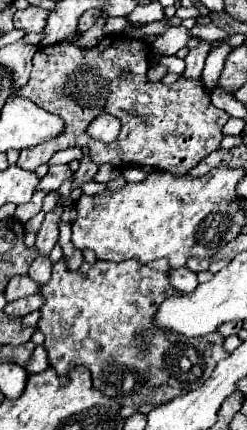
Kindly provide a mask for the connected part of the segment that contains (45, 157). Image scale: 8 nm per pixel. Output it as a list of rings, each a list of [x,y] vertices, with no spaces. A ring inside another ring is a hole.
[[[104,37],[100,43],[96,43],[90,49],[82,49],[82,47],[76,47],[74,43],[66,43],[66,41],[48,45],[48,47],[40,47],[38,53],[34,55],[30,79],[24,87],[18,89],[18,95],[24,99],[30,99],[32,103],[36,103],[38,107],[42,107],[50,113],[60,115],[64,119],[65,129],[58,137],[46,143],[20,151],[17,165],[24,170],[34,171],[36,167],[47,164],[58,151],[68,149],[68,147],[88,145],[90,159],[96,165],[108,163],[114,167],[124,168],[130,163],[138,163],[138,165],[162,169],[162,171],[168,171],[174,175],[186,175],[208,153],[216,151],[224,137],[222,127],[230,119],[230,115],[212,105],[210,91],[204,89],[202,81],[178,79],[172,85],[148,81],[148,77],[146,77],[148,53],[150,53],[148,45],[142,39],[132,39],[132,37]],[[102,113],[114,115],[122,123],[120,135],[112,143],[96,141],[86,133],[86,127],[90,125],[90,121]]]

